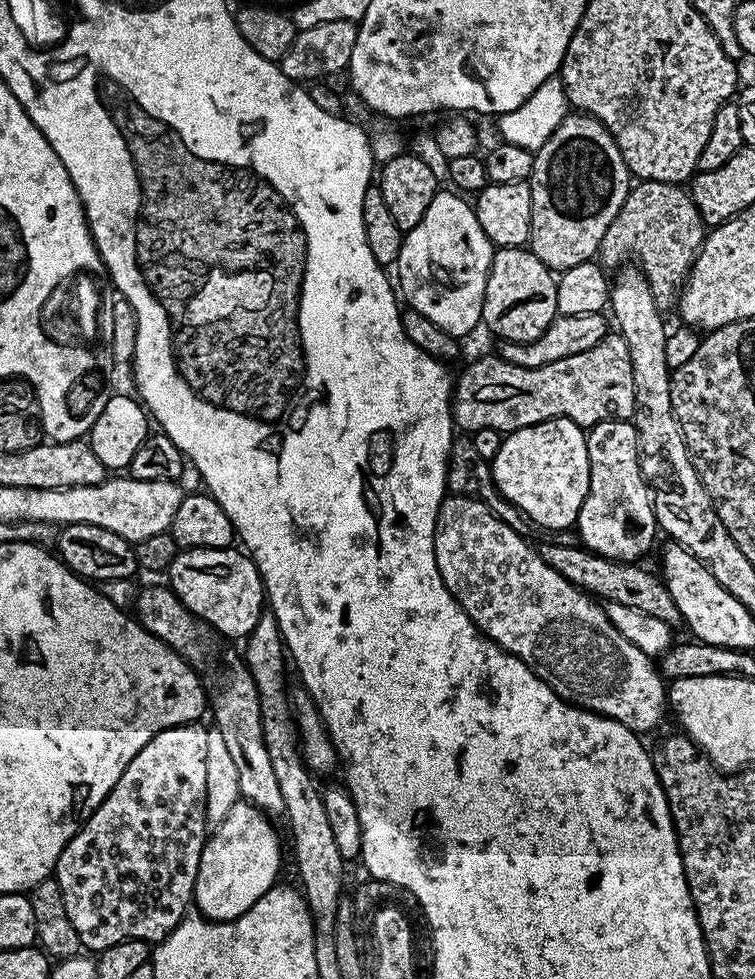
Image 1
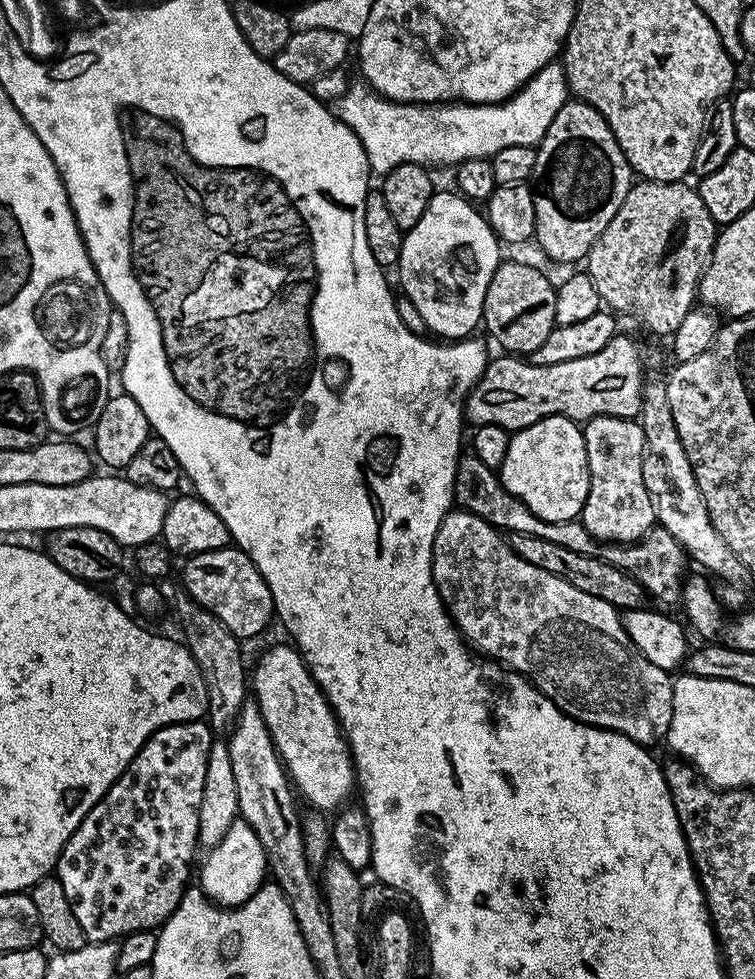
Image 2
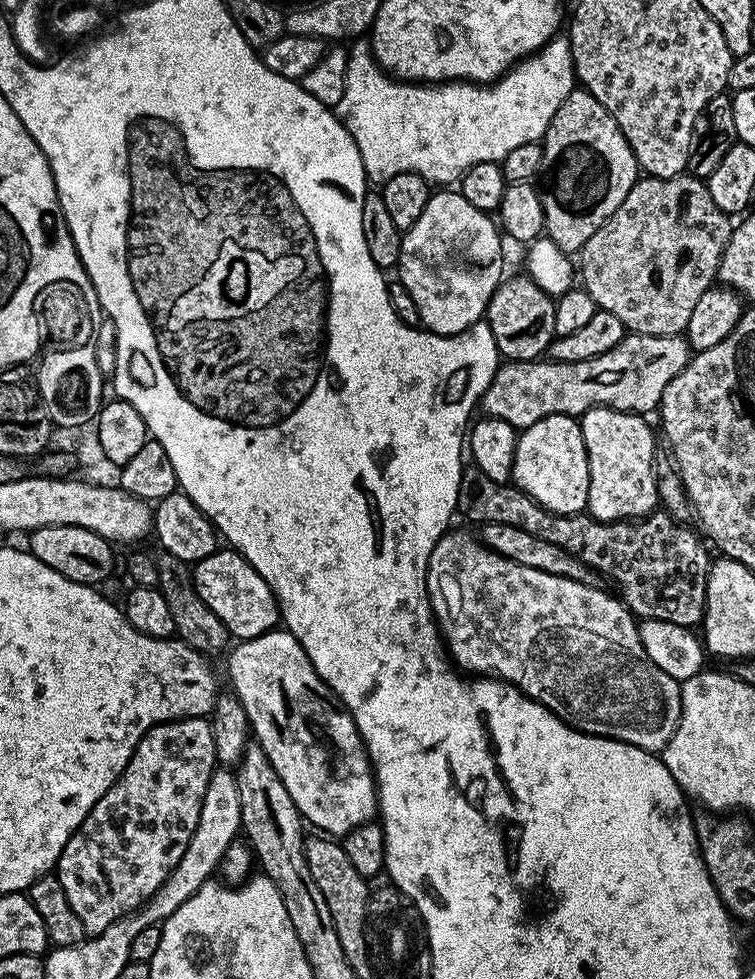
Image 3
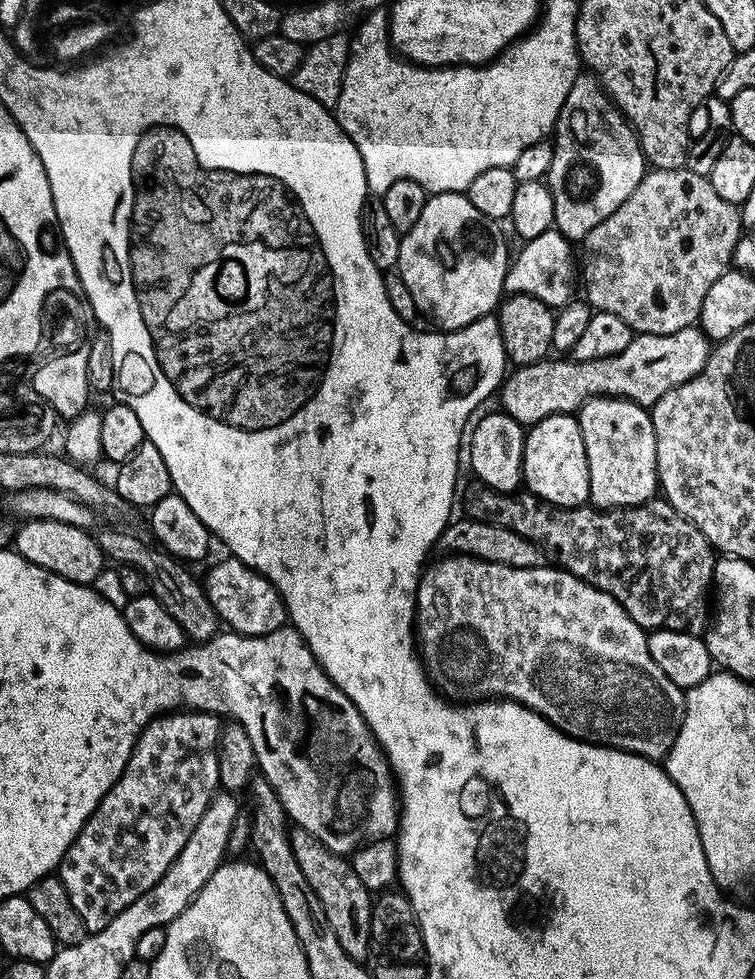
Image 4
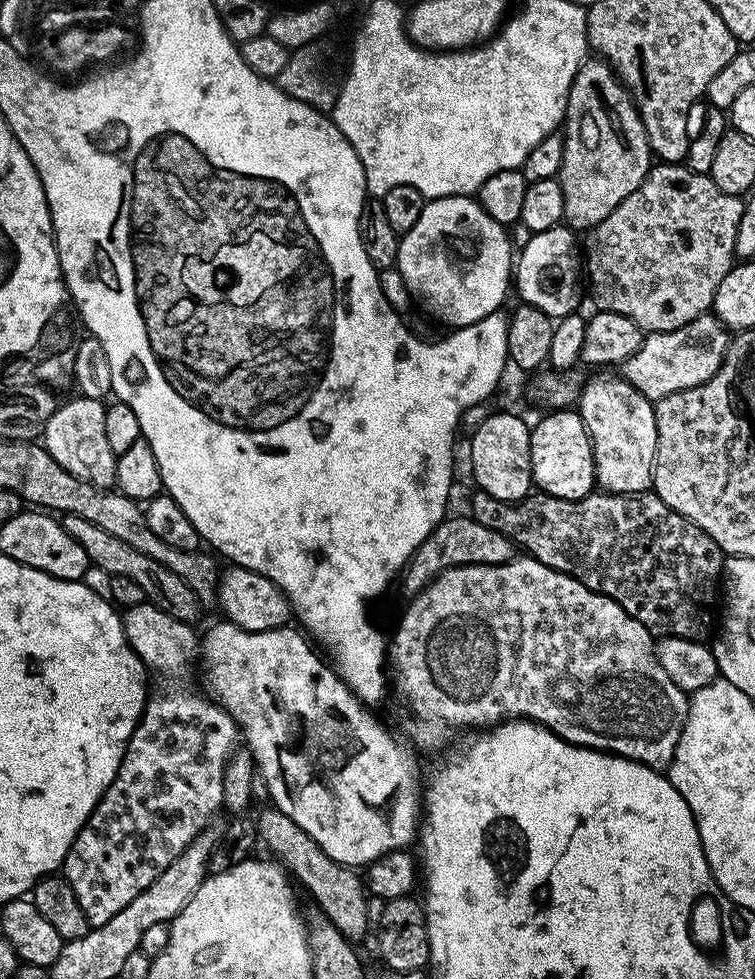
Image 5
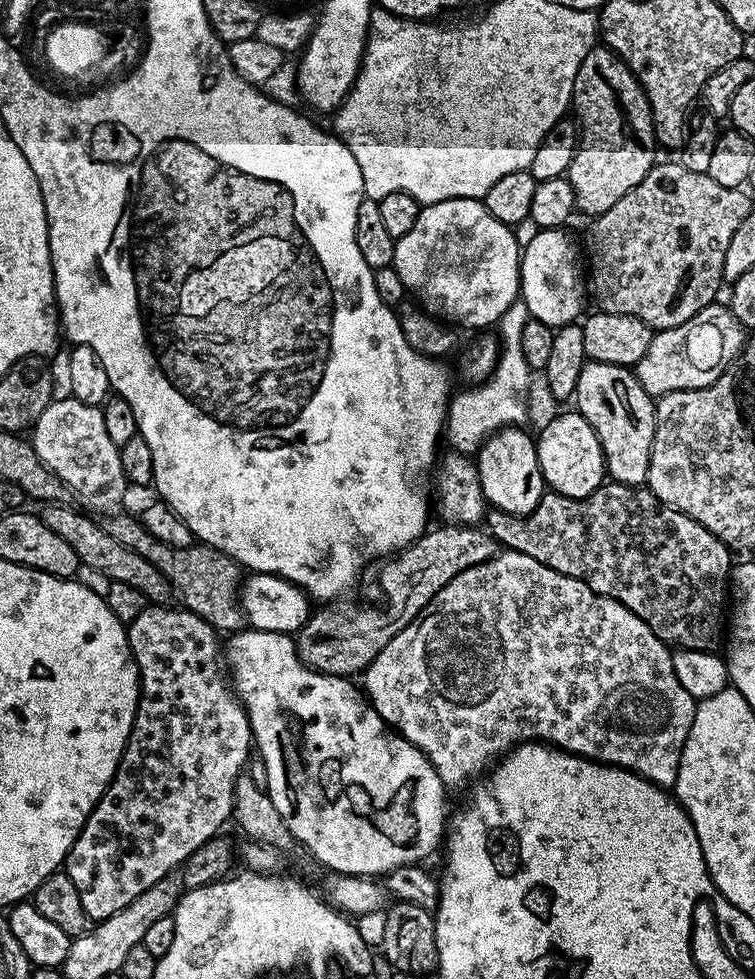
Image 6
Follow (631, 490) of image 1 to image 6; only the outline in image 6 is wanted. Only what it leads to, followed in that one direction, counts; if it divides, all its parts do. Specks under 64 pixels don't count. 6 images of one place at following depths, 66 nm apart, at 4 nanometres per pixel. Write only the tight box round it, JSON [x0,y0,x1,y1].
[574,360,656,485]

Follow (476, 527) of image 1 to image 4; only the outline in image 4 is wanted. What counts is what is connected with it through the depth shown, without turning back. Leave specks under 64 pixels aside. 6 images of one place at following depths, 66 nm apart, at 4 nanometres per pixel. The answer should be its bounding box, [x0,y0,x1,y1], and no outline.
[416,555,685,761]

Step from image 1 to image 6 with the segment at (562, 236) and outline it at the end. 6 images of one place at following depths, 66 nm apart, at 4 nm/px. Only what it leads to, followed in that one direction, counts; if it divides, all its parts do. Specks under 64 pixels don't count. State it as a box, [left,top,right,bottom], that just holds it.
[566,46,658,218]

